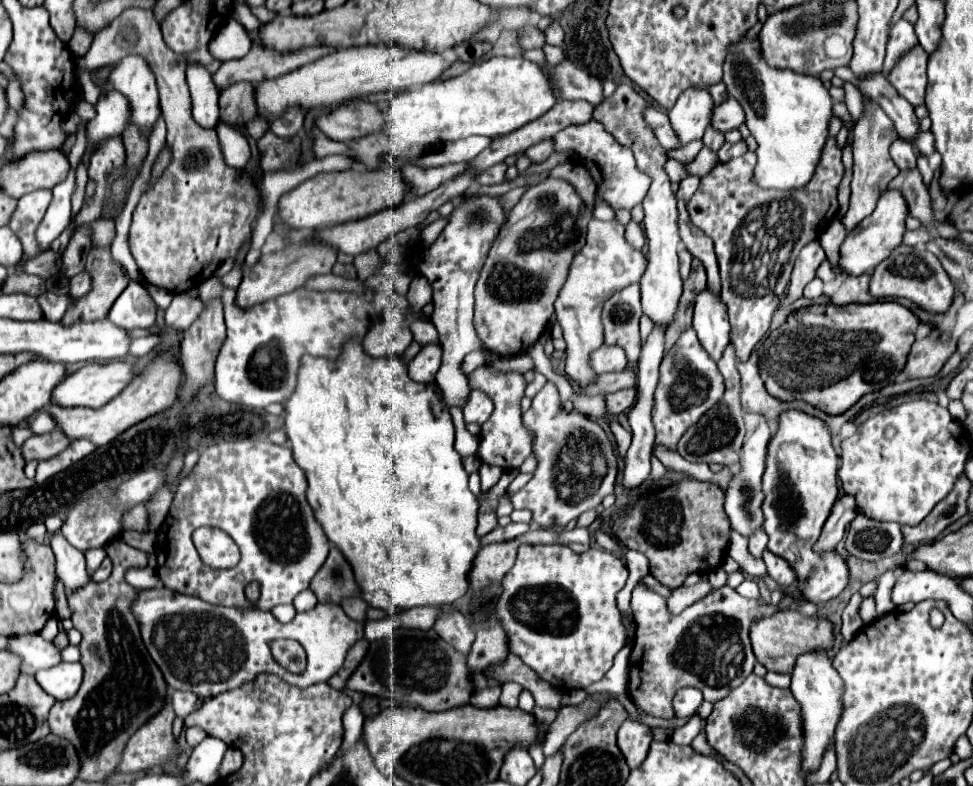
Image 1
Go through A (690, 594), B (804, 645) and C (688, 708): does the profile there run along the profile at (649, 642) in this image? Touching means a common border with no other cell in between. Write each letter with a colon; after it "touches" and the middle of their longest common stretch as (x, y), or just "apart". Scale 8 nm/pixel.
A: touches (687, 606)
B: touches (749, 632)
C: touches (684, 687)

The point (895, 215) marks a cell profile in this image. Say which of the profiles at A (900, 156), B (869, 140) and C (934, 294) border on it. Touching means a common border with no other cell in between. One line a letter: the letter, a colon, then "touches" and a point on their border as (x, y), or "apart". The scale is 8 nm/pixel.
A: apart
B: touches (870, 213)
C: touches (885, 258)

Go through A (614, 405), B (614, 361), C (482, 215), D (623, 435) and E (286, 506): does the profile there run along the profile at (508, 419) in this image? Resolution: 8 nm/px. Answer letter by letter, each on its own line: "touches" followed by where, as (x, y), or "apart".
A: apart
B: apart
C: touches (469, 383)
D: apart
E: apart

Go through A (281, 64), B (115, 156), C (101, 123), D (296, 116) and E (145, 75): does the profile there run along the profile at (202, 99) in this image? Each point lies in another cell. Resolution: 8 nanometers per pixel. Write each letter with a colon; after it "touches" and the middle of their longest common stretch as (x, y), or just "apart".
A: touches (213, 83)
B: apart
C: apart
D: apart
E: apart

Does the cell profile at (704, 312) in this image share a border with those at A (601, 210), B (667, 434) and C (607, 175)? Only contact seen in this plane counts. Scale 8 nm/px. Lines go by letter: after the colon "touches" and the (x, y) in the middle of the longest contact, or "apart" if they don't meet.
A: apart
B: touches (702, 345)
C: apart

